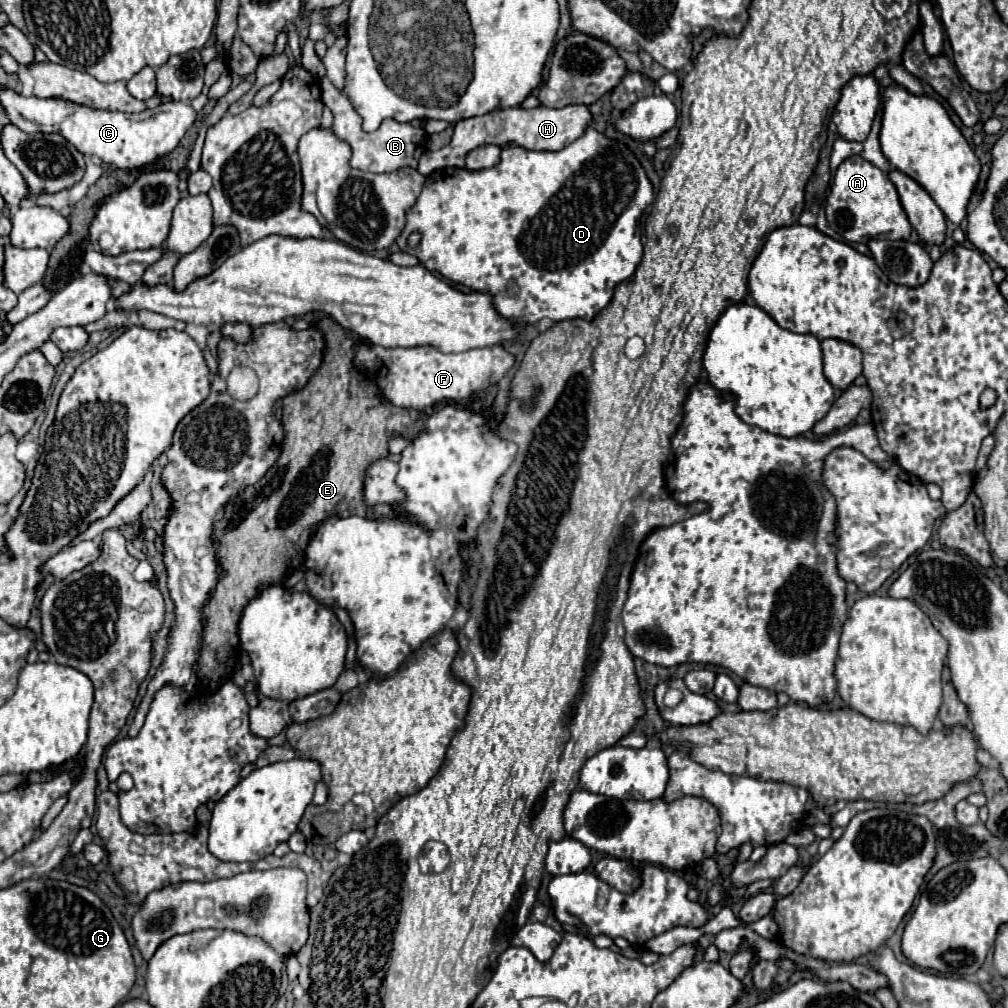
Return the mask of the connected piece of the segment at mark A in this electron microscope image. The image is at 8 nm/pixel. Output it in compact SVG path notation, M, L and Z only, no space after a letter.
M851 156L837 168L825 212L829 226L847 242L869 242L883 238L883 234L887 234L887 240L909 240L911 234L911 224L893 182L861 156Z

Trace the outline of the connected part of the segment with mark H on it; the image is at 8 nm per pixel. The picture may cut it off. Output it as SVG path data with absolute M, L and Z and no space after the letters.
M569 104L565 108L547 108L547 106L537 106L531 110L525 110L521 106L515 108L499 108L493 112L487 112L483 116L473 116L473 118L465 118L459 120L455 124L455 132L451 142L437 150L437 152L425 152L419 160L419 172L423 176L429 176L433 170L439 168L447 168L447 166L457 166L463 168L465 166L465 156L469 150L481 146L481 144L497 144L497 146L505 146L509 142L517 142L525 148L533 148L533 150L561 150L565 146L569 146L573 140L577 140L591 124L591 110L585 104Z

